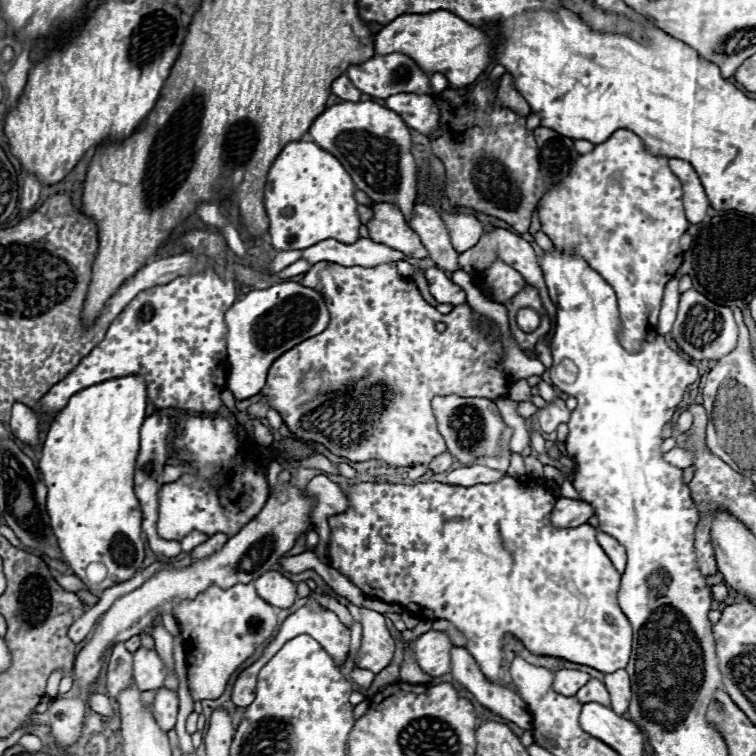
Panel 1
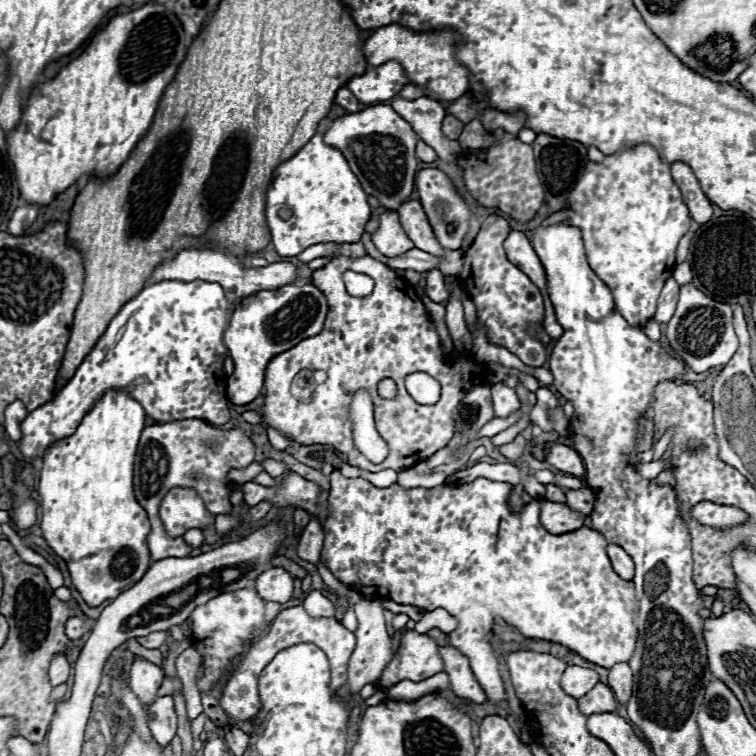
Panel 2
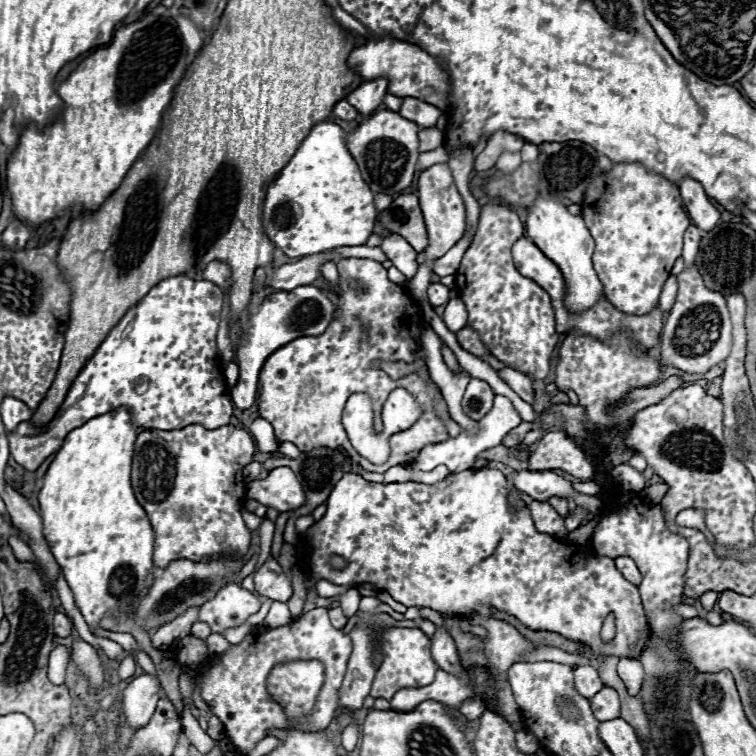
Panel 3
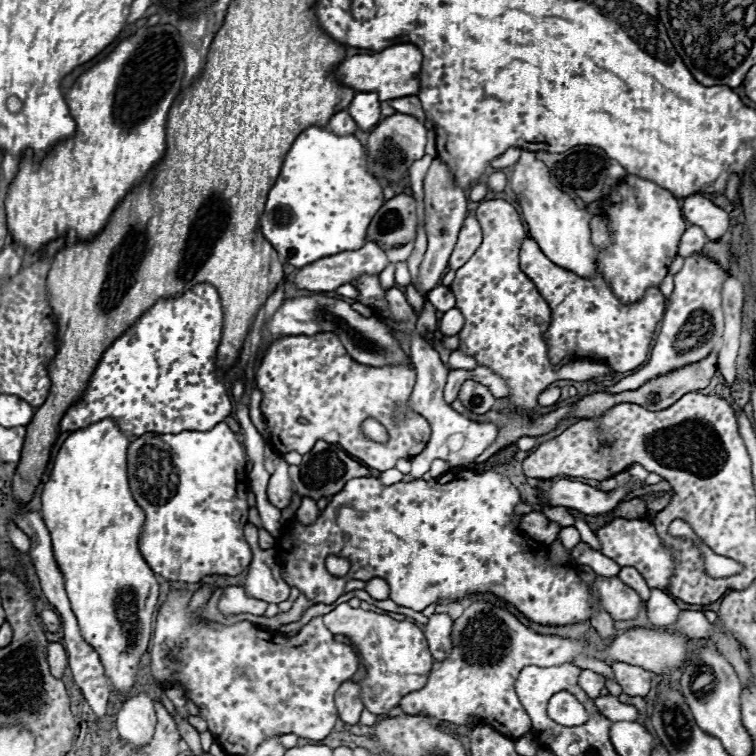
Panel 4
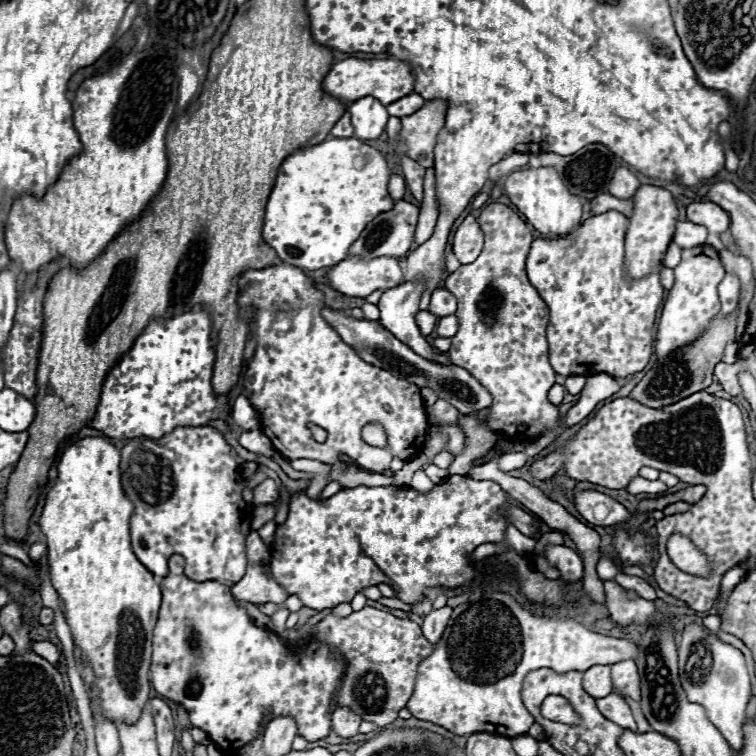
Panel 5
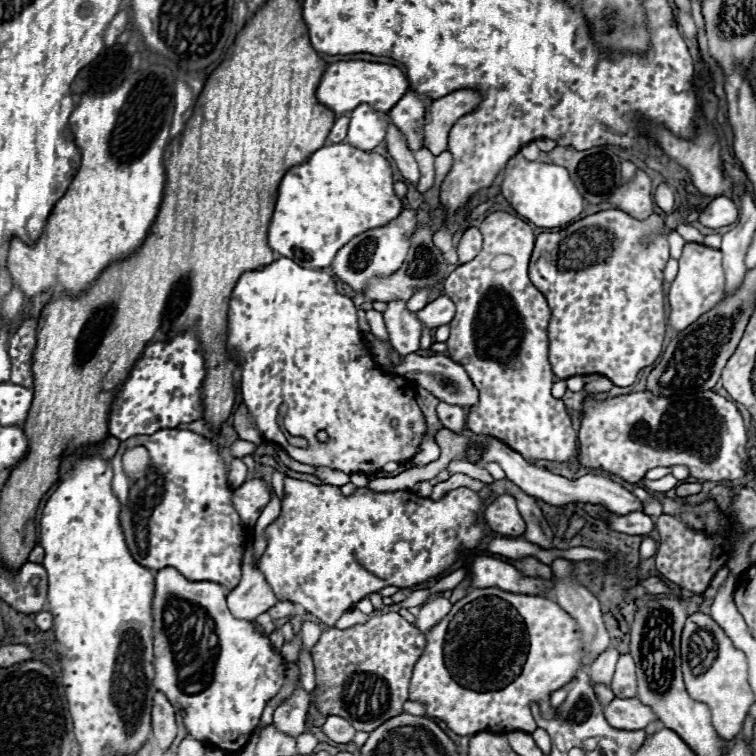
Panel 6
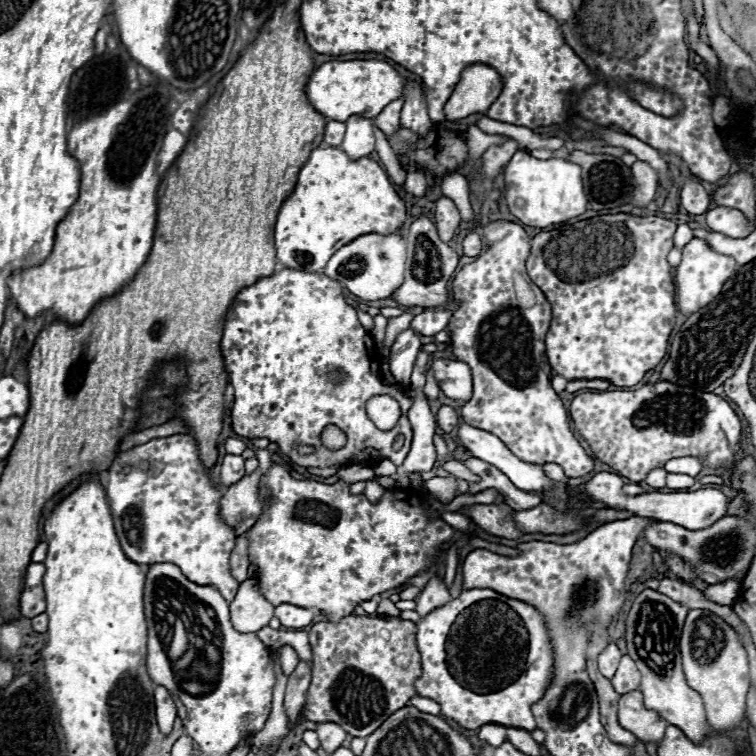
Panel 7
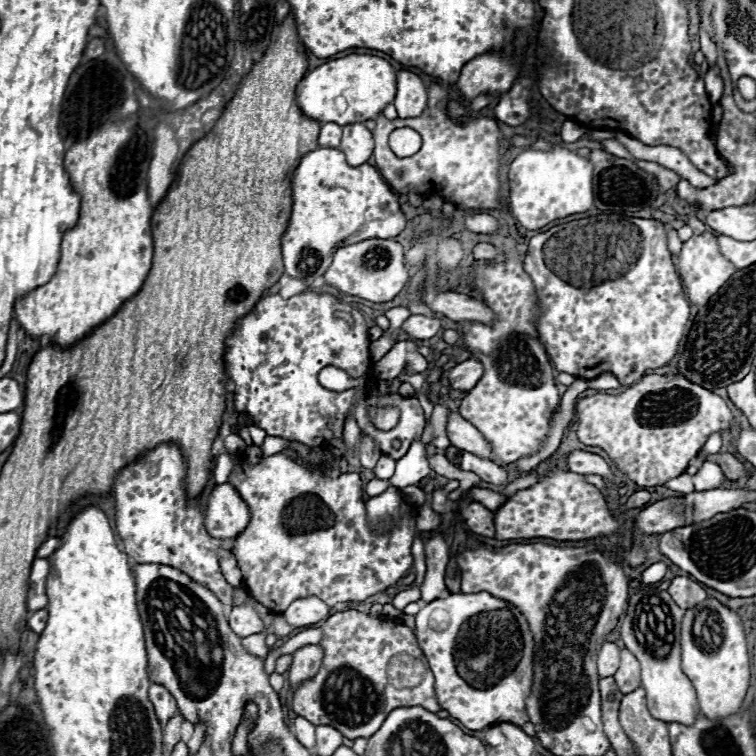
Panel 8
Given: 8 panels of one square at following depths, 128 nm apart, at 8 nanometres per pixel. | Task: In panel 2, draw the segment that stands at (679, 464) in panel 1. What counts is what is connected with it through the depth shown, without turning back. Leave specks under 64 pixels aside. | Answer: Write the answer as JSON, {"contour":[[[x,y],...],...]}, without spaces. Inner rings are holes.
{"contour":[[[656,460],[656,462],[640,464],[638,472],[640,472],[640,476],[644,476],[644,480],[652,480],[652,478],[656,478],[664,468],[666,468],[666,462],[664,462],[664,460]]]}

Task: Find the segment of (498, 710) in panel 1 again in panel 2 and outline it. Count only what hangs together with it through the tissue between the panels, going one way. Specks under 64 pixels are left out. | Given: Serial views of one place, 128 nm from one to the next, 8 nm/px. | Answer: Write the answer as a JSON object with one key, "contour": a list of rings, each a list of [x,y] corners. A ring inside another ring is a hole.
{"contour":[[[440,646],[438,652],[444,660],[444,672],[450,676],[454,694],[464,698],[464,700],[470,700],[474,704],[484,704],[486,694],[478,686],[472,670],[470,670],[468,658],[462,656],[454,646]]]}

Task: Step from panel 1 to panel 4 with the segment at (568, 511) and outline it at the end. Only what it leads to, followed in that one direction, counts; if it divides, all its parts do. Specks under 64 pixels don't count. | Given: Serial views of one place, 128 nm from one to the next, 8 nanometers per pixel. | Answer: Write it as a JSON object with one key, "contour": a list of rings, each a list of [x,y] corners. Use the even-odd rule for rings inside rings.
{"contour":[[[530,512],[530,514],[522,516],[520,530],[524,534],[528,534],[532,540],[538,540],[542,544],[552,544],[558,538],[560,526],[546,520],[546,516],[542,512]]]}

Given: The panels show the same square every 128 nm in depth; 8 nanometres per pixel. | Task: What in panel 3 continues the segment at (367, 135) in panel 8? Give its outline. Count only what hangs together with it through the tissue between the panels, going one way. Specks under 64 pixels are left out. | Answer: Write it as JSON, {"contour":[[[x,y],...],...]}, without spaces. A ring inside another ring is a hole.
{"contour":[[[384,78],[362,82],[362,86],[356,88],[354,92],[350,92],[346,100],[358,110],[358,114],[370,116],[372,112],[376,112],[380,108],[382,98],[386,96],[386,88],[388,88],[388,82]]]}

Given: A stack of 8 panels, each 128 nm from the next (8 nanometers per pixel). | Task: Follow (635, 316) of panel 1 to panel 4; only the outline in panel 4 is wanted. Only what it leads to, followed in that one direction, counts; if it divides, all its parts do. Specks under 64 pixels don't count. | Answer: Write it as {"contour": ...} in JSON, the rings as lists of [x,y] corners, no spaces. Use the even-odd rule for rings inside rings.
{"contour":[[[628,174],[612,196],[604,196],[604,216],[610,222],[612,246],[600,252],[598,268],[622,302],[636,302],[648,286],[660,286],[678,252],[680,236],[686,230],[678,198],[650,180]]]}

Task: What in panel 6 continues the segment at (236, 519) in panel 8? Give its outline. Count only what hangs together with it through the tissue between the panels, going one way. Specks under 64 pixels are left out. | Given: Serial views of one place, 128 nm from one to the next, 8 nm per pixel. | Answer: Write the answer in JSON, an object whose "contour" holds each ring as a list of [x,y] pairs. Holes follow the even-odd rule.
{"contour":[[[260,478],[246,480],[240,488],[236,488],[232,492],[232,506],[240,514],[242,524],[248,528],[252,528],[256,524],[260,512],[268,504],[268,500],[270,500],[270,486]]]}

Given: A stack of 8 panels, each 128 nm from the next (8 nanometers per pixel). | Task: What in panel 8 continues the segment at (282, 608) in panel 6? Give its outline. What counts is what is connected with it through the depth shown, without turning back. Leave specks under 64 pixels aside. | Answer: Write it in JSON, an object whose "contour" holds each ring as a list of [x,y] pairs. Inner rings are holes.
{"contour":[[[308,596],[308,598],[300,598],[294,600],[288,610],[282,612],[282,616],[288,620],[290,626],[294,628],[304,628],[310,624],[316,624],[324,618],[328,618],[330,606],[324,604],[324,600],[316,598],[316,596]]]}

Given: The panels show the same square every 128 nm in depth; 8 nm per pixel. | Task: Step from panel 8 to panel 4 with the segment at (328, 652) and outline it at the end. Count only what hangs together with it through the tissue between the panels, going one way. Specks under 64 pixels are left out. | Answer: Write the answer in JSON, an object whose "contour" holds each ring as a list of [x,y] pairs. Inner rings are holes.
{"contour":[[[338,604],[324,616],[324,624],[332,634],[346,636],[358,652],[358,658],[366,670],[360,680],[362,702],[372,714],[388,716],[388,712],[396,708],[408,692],[416,692],[426,684],[434,658],[430,656],[424,632],[414,622],[398,622],[386,614],[362,608],[354,610],[348,604]]]}

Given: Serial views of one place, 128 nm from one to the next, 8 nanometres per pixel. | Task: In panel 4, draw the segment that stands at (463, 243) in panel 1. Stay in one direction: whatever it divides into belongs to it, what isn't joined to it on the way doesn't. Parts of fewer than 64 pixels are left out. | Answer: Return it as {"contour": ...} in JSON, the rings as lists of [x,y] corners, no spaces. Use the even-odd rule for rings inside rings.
{"contour":[[[438,158],[430,164],[430,170],[424,180],[424,206],[426,206],[428,250],[426,250],[420,270],[418,270],[418,284],[412,282],[420,294],[426,294],[438,286],[438,282],[444,276],[444,270],[448,266],[448,256],[452,254],[452,248],[458,240],[458,232],[466,218],[466,196],[460,188],[456,188],[452,184],[452,176],[450,176],[448,168]]]}

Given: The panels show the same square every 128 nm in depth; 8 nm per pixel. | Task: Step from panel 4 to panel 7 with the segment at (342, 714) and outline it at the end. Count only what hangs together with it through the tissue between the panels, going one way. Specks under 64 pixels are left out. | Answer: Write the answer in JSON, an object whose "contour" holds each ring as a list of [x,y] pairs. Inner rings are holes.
{"contour":[[[334,722],[318,724],[316,734],[318,734],[318,738],[320,738],[320,746],[322,746],[328,754],[332,754],[336,748],[340,748],[342,742],[344,742],[344,738],[346,738],[346,732],[344,732],[338,724],[334,724]]]}

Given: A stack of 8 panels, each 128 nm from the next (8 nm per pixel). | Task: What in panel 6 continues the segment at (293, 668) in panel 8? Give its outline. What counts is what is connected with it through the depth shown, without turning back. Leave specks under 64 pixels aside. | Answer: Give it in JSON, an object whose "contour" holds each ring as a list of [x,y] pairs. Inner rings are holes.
{"contour":[[[298,684],[294,692],[276,708],[274,726],[290,736],[298,736],[306,728],[306,714],[310,706],[310,694]]]}

